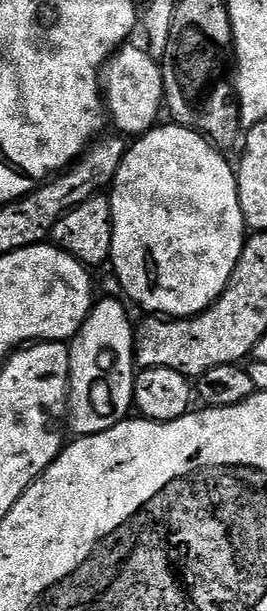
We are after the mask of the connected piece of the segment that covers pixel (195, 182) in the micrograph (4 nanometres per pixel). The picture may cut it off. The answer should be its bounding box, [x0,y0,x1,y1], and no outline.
[109,125,245,319]

